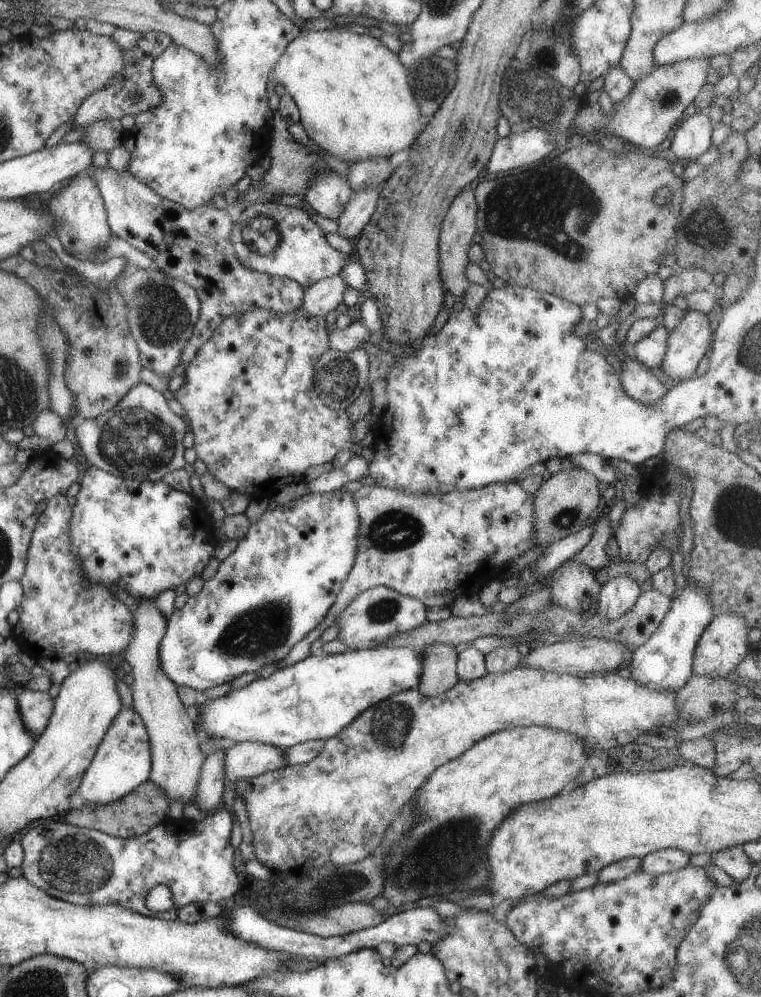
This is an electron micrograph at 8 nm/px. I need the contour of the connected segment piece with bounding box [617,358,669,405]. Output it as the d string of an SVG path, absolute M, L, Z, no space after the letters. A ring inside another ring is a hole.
M621 358L619 360L622 368L617 371L618 379L625 394L635 402L640 402L644 405L658 403L669 387L647 372L641 363L629 360L629 358Z

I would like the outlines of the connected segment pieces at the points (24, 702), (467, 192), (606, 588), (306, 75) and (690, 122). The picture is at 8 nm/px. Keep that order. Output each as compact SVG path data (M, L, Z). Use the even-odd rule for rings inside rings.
M27 686L16 698L21 722L35 738L43 732L47 719L51 716L52 700L47 692L32 691Z
M465 187L451 201L443 217L438 234L438 265L442 289L445 293L449 292L449 294L452 294L457 303L461 300L461 296L467 286L469 286L463 271L469 261L466 254L469 246L472 245L471 238L476 233L476 210L474 194L468 187Z
M627 575L610 578L600 585L595 600L598 608L596 612L605 621L612 621L626 613L637 600L641 590L640 584Z
M327 29L309 32L305 36L297 35L287 43L270 74L270 79L281 84L297 105L299 122L309 140L339 161L356 163L389 157L411 146L424 127L422 114L408 85L406 68L379 39Z
M706 110L683 119L674 131L673 139L666 152L671 160L676 158L694 160L712 145L710 136L713 124L709 121Z

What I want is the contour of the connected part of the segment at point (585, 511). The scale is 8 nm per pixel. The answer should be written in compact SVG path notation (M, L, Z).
M567 469L542 480L533 494L532 509L534 510L534 539L536 544L545 545L573 534L587 524L593 510L599 506L597 479L584 469Z

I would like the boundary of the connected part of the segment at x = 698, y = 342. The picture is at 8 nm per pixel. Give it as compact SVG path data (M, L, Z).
M687 308L678 325L668 334L659 368L673 380L694 376L697 362L709 351L711 339L707 315Z

